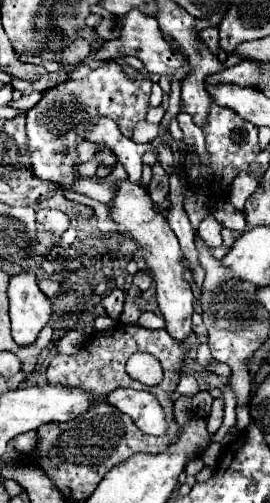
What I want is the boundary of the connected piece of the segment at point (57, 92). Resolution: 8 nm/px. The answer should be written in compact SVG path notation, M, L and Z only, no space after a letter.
M108 60L78 82L68 80L42 92L42 100L26 112L28 146L36 178L52 180L72 188L82 178L82 174L76 170L80 164L76 144L84 140L88 128L98 116L106 116L118 124L126 138L130 138L134 126L144 120L146 112L150 110L150 88L150 76L126 76L120 64Z

